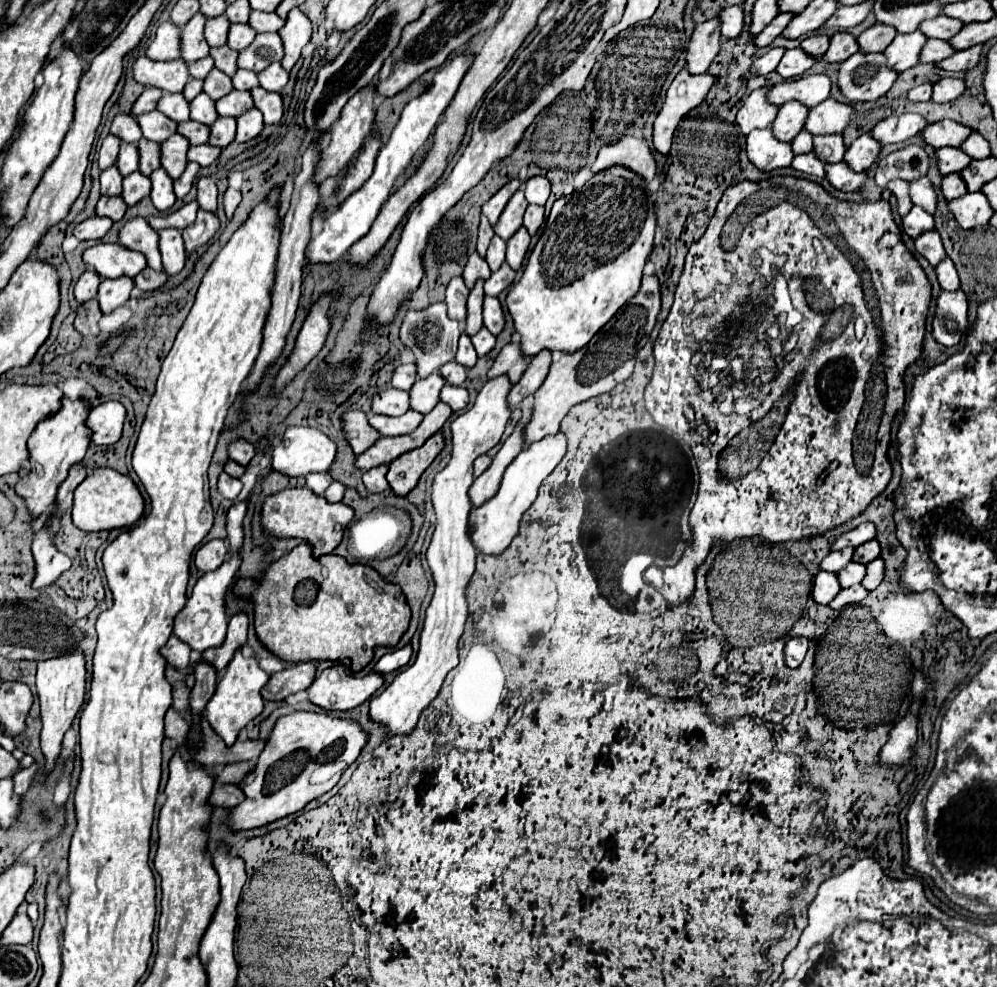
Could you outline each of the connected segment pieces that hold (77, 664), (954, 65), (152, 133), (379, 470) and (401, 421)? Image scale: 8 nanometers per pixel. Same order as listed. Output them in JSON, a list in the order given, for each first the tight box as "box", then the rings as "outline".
[{"box":[37,651,87,773],"outline":[[[81,651],[39,663],[39,669],[37,669],[37,697],[39,697],[41,721],[43,721],[43,729],[41,729],[41,751],[45,755],[43,773],[53,771],[55,761],[57,761],[57,757],[61,753],[63,735],[69,731],[77,711],[83,705],[85,675],[87,675],[85,657],[83,657]]]},{"box":[937,45,981,71],"outline":[[[975,45],[965,51],[953,53],[953,57],[947,57],[945,61],[937,63],[937,67],[945,71],[967,71],[979,63],[979,55],[981,55],[981,45]]]},{"box":[137,111,177,141],"outline":[[[149,111],[149,113],[143,113],[137,117],[137,123],[143,131],[143,137],[149,139],[149,137],[157,137],[157,139],[149,139],[149,141],[165,141],[165,137],[171,137],[175,131],[177,131],[177,123],[171,121],[169,117],[165,117],[163,113],[159,111]]]},{"box":[363,465,389,493],"outline":[[[387,465],[373,467],[373,469],[369,469],[369,471],[363,473],[363,483],[365,483],[365,487],[367,487],[369,493],[377,493],[379,489],[389,489],[385,473],[387,473]]]},{"box":[367,409,423,437],"outline":[[[409,409],[405,415],[401,417],[385,417],[385,415],[373,415],[373,413],[367,413],[367,419],[369,419],[369,425],[373,429],[377,429],[381,435],[385,437],[397,437],[397,435],[407,435],[411,433],[413,429],[419,427],[423,415]]]}]

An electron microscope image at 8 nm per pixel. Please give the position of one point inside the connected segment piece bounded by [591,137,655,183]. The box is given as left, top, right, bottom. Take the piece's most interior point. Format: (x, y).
(631, 152)

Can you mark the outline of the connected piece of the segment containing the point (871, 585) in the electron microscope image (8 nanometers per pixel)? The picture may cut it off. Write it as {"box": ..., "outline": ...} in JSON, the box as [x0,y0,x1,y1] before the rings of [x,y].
{"box":[861,559,885,591],"outline":[[[881,559],[871,561],[871,563],[867,565],[867,573],[865,573],[865,577],[863,577],[861,585],[863,585],[867,591],[873,591],[873,589],[883,581],[883,577],[885,577],[883,561],[881,561]]]}

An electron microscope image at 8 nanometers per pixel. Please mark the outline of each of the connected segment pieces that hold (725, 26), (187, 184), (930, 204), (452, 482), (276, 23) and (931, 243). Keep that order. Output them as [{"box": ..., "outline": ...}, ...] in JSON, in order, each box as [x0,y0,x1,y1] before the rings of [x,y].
[{"box":[719,5,743,37],"outline":[[[733,5],[733,7],[723,7],[719,11],[719,21],[721,21],[721,35],[723,37],[739,37],[739,33],[743,31],[743,9],[741,5]]]},{"box":[173,163,201,199],"outline":[[[189,163],[189,165],[185,167],[183,175],[181,175],[177,181],[173,181],[173,191],[175,191],[177,199],[181,199],[181,197],[185,197],[185,195],[189,193],[189,189],[191,189],[191,185],[193,185],[195,175],[197,175],[199,169],[201,169],[201,167],[199,167],[197,163]]]},{"box":[909,177,937,213],"outline":[[[919,177],[909,183],[909,197],[913,205],[921,205],[927,213],[935,213],[935,203],[937,203],[937,189],[933,189],[931,181],[927,177]]]},{"box":[369,377,511,739],"outline":[[[495,377],[487,381],[475,399],[475,405],[451,423],[451,441],[453,441],[451,461],[443,471],[435,475],[433,489],[431,489],[431,503],[437,515],[437,525],[431,537],[431,545],[427,549],[427,563],[435,579],[435,595],[425,613],[421,647],[413,667],[407,667],[405,671],[401,671],[383,693],[371,699],[371,705],[369,705],[371,719],[385,727],[387,739],[395,735],[409,735],[415,729],[419,715],[437,697],[447,673],[459,663],[457,643],[467,619],[465,589],[475,571],[475,557],[477,557],[477,551],[469,541],[469,529],[467,529],[469,527],[467,517],[473,507],[469,501],[469,487],[475,481],[473,461],[499,443],[511,415],[511,409],[507,405],[509,391],[511,391],[511,383],[507,377]]]},{"box":[249,11,285,33],"outline":[[[251,11],[249,15],[249,25],[257,31],[257,33],[267,33],[267,31],[279,31],[285,21],[281,17],[277,17],[275,13],[261,13],[261,11]]]},{"box":[915,231,945,267],"outline":[[[937,231],[919,235],[915,239],[915,251],[921,253],[933,267],[937,265],[937,261],[941,261],[945,257],[945,249],[943,249],[943,243],[941,243],[941,237]]]}]

